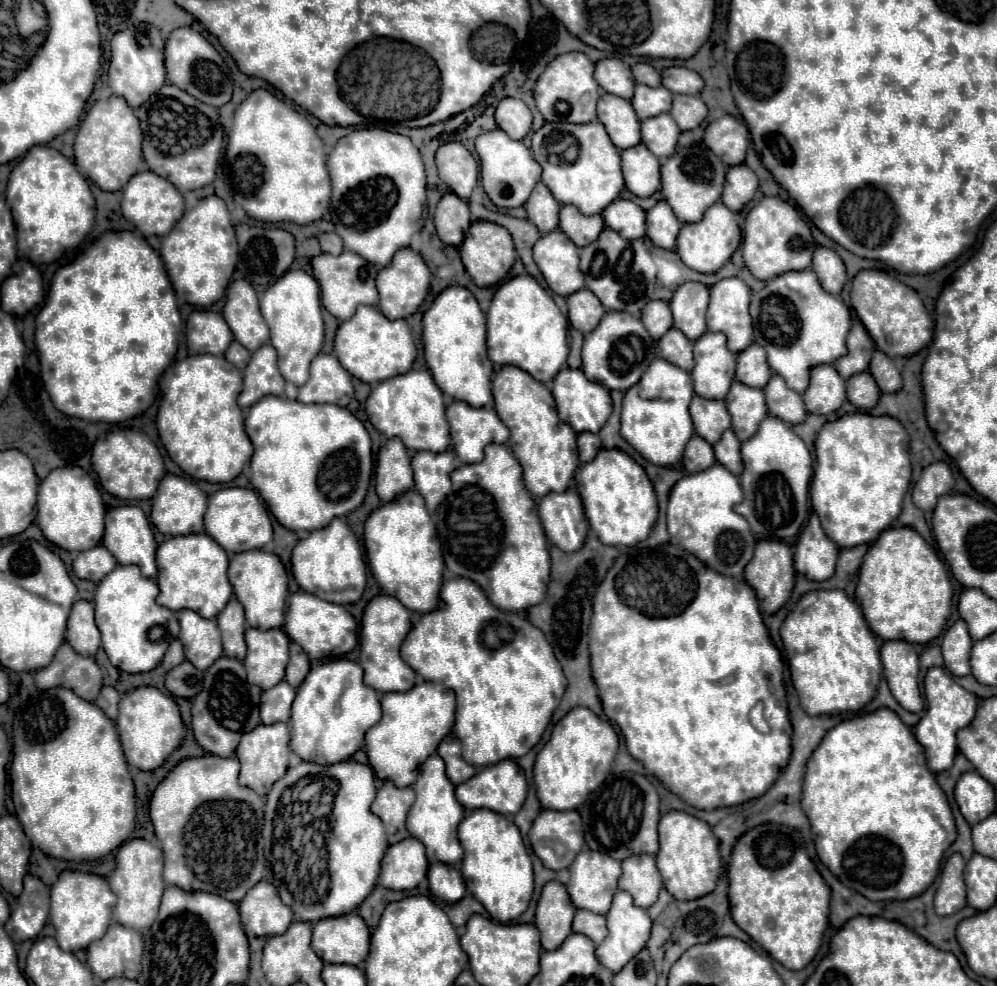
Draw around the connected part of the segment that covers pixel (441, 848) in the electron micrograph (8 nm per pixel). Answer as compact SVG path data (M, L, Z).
M432 754L422 766L416 784L412 784L416 792L416 800L408 812L406 828L410 836L420 840L426 846L426 856L430 862L444 862L444 864L456 864L462 860L462 848L456 836L458 824L464 818L464 808L454 796L454 784L446 778L444 762L438 754Z

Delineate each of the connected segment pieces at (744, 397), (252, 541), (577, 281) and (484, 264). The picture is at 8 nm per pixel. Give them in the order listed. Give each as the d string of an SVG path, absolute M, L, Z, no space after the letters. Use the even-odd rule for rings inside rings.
M738 380L732 382L732 388L724 400L728 404L728 412L732 416L732 430L736 432L738 440L748 440L754 436L760 420L768 414L764 392L760 388L750 388L740 384Z
M224 488L208 498L208 510L204 514L204 528L226 552L246 552L262 548L272 540L272 524L264 502L254 490L248 488Z
M552 230L534 244L534 260L546 284L556 294L570 296L584 288L584 276L578 268L578 248L562 230Z
M478 220L470 226L468 236L464 238L464 244L460 244L460 256L462 256L466 272L472 276L472 280L478 286L494 286L496 282L504 280L516 260L510 232L504 226L492 224L488 220Z

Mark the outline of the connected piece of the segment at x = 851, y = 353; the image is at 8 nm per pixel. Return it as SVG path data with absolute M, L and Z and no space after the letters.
M854 322L854 326L848 332L846 346L848 346L848 354L836 360L834 368L836 372L840 372L840 376L848 380L852 374L864 372L868 368L874 352L874 340L868 336L866 328L860 322Z

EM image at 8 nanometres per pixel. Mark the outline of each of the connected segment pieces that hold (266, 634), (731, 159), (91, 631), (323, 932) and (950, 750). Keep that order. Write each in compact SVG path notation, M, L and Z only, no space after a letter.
M248 628L246 644L248 656L244 658L244 668L248 672L248 682L260 686L262 690L276 686L284 678L290 638L280 628Z
M724 114L718 120L710 122L704 132L704 144L724 160L728 166L736 166L744 162L746 146L750 134L744 122L738 122L734 116Z
M76 600L68 616L66 640L82 656L94 656L100 646L100 632L94 624L94 606L86 600Z
M350 912L348 916L332 916L328 920L318 920L312 924L312 950L324 960L332 964L362 964L368 956L370 946L370 930L362 916Z
M930 668L924 678L924 696L928 710L920 718L920 722L914 726L916 740L926 750L926 760L932 772L948 770L956 756L956 732L964 726L968 726L976 714L978 696L958 686L942 668Z

